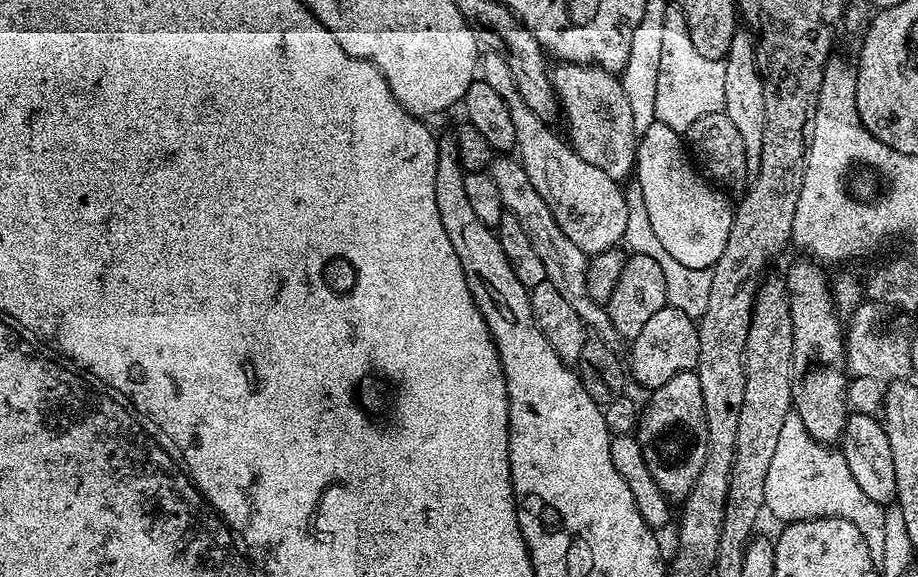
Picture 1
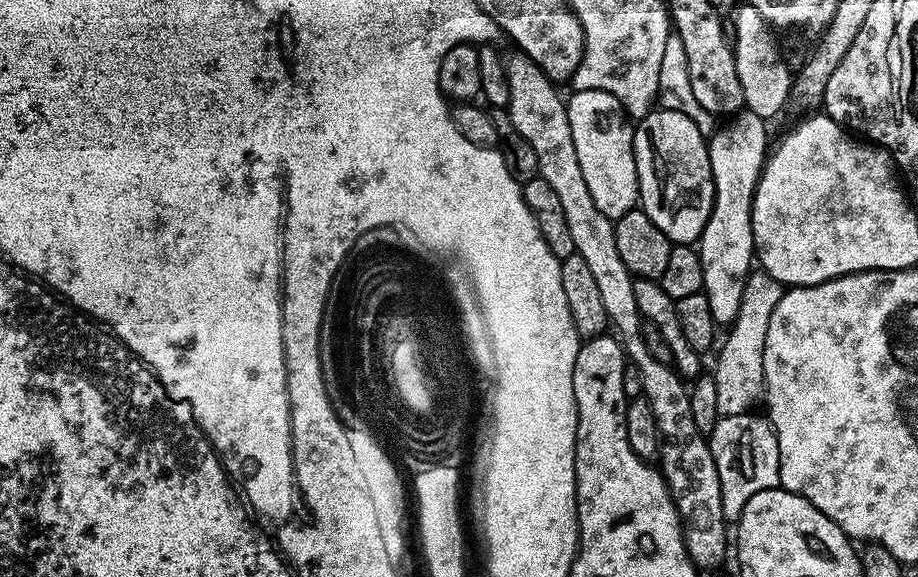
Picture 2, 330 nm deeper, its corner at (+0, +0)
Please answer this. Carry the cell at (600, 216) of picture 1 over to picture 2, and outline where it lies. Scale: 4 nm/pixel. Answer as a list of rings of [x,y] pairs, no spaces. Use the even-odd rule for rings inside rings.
[[[582,90],[573,91],[571,95],[566,100],[570,134],[574,134],[574,151],[578,153],[578,166],[582,166],[582,178],[586,178],[586,186],[594,197],[594,206],[615,222],[622,214],[637,207],[640,198],[633,121],[614,94],[606,94],[602,90]]]

